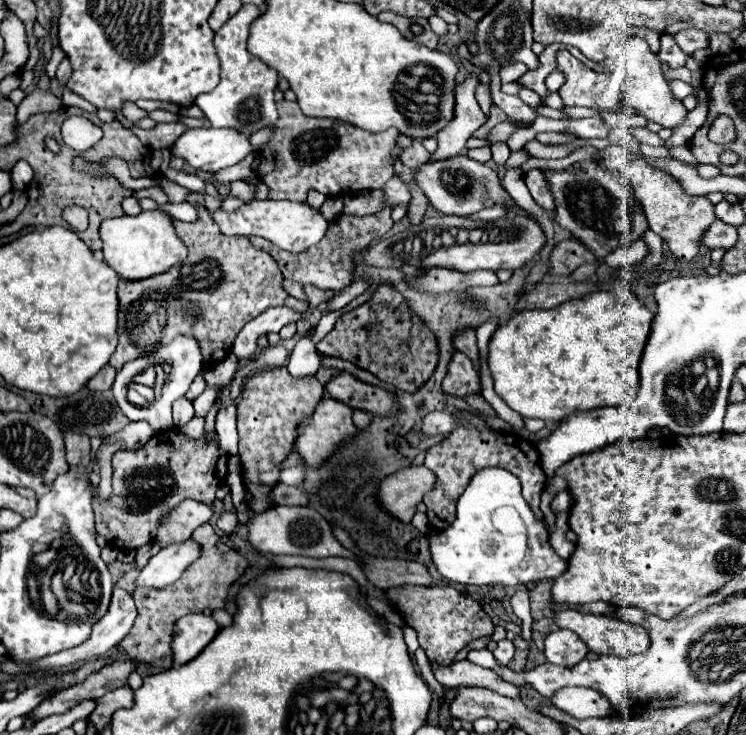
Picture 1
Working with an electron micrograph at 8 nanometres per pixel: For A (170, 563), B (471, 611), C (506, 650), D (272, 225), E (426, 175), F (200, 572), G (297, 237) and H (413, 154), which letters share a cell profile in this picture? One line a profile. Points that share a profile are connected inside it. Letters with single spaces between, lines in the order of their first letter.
A
B
C
D G
E
F
H

